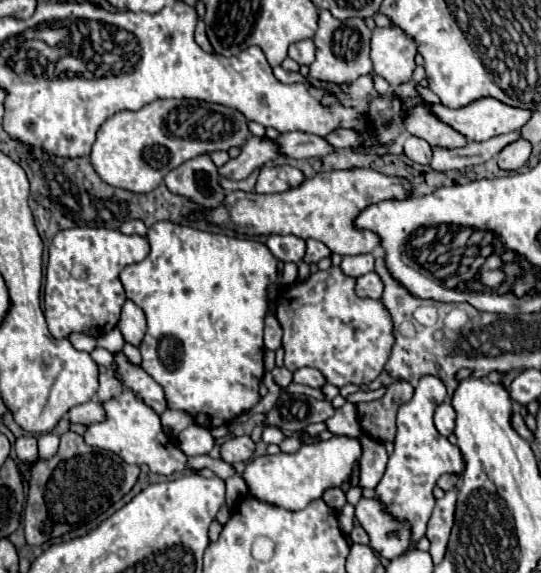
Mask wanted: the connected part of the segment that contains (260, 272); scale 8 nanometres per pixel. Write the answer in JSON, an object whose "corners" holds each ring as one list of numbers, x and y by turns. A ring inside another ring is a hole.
{"corners":[[161,221,155,223,153,227,149,227,147,233,149,245,151,245,151,253,133,265,127,265,121,271,121,283,125,287,127,299,131,299,135,305,139,305,145,311,147,317,147,333,139,345,141,351,141,367,165,389,167,393,167,403,171,409,179,409,179,411,187,411,197,425,213,429,219,425,227,425,229,421,233,421,239,413,255,407,259,403,259,383,263,379,263,319,267,313,267,285,277,281,277,259,271,255,271,251,259,243,259,241,251,241,251,239,237,239,237,237,227,237,227,235,219,235,219,233,207,233,207,231,199,231,187,225,177,225,171,221]]}

